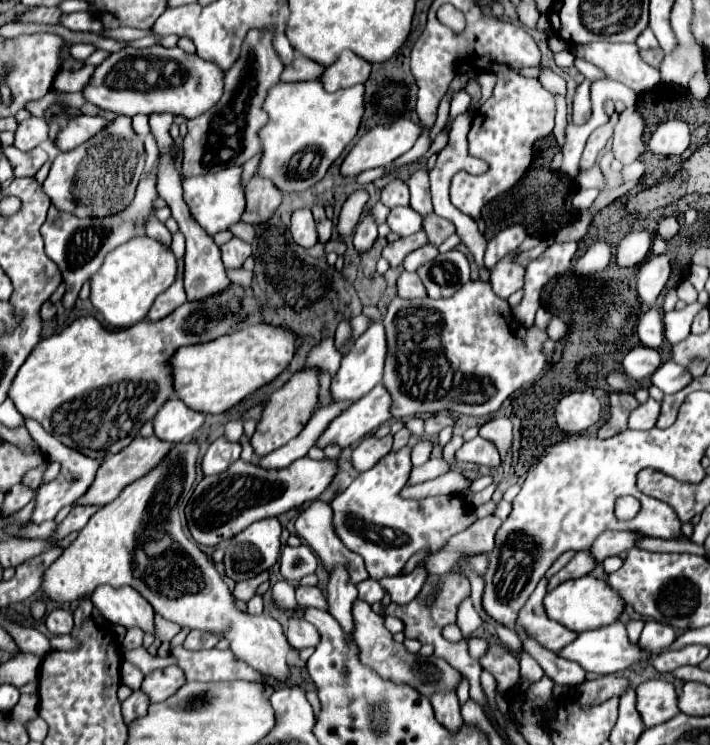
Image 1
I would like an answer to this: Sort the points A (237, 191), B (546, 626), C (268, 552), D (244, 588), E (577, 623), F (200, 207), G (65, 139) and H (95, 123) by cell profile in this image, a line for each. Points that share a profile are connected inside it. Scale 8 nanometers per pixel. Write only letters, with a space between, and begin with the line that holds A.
A F
B
C
D
E
G H

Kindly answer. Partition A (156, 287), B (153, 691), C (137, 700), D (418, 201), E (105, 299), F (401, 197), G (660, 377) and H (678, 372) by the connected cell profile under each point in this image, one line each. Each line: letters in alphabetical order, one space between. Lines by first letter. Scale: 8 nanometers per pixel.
A E
B
C
D
F
G H

